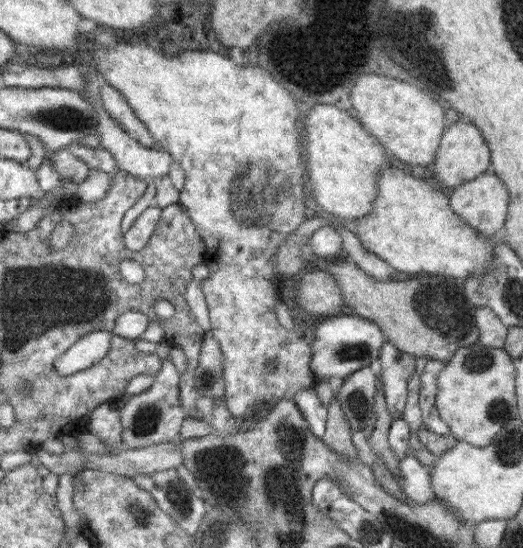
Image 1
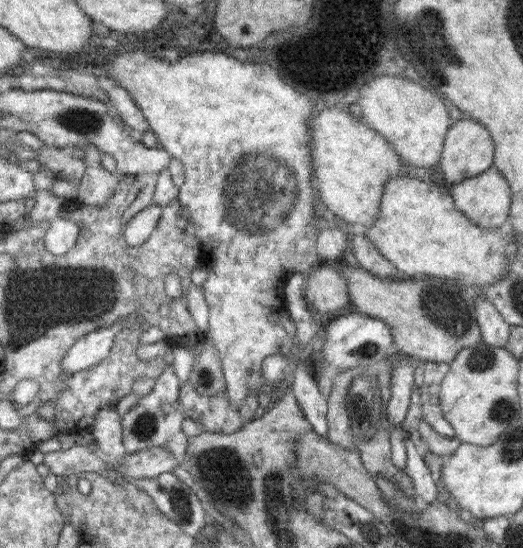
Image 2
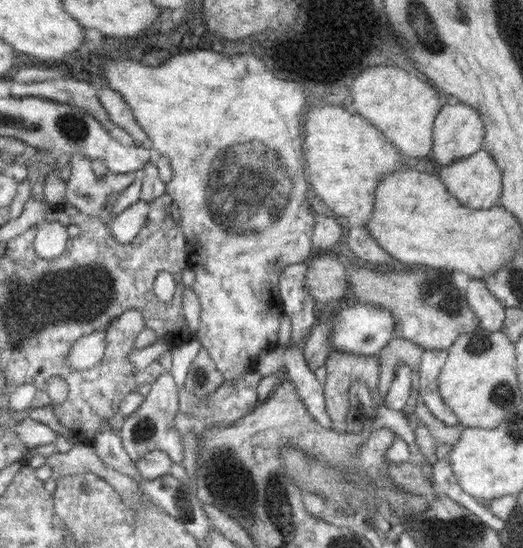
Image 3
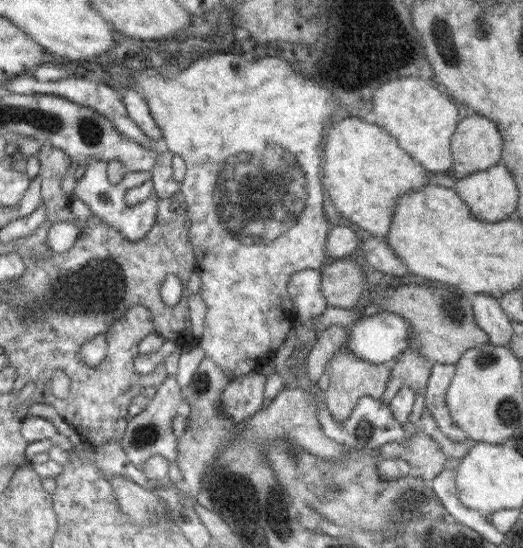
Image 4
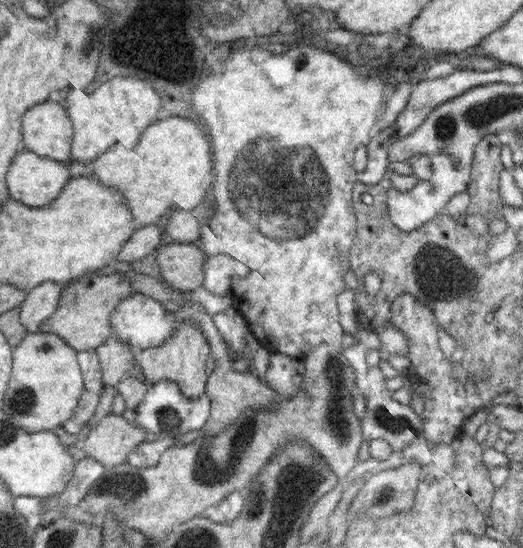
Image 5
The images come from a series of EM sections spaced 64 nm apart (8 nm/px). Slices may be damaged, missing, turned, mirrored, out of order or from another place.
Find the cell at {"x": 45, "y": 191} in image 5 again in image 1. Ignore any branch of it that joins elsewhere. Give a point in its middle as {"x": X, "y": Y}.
{"x": 484, "y": 202}

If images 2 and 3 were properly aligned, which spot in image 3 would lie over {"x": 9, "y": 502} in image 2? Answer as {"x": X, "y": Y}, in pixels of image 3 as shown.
{"x": 11, "y": 507}

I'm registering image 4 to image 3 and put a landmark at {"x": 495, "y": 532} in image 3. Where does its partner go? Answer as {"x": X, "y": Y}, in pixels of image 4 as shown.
{"x": 492, "y": 547}

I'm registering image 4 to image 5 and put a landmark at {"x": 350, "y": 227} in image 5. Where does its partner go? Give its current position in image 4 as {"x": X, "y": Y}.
{"x": 190, "y": 235}

